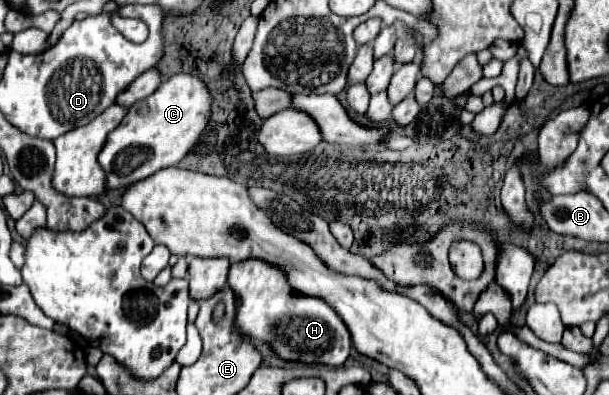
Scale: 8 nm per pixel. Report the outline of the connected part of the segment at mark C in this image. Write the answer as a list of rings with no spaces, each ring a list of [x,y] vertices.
[[[182,73],[160,83],[160,87],[152,95],[148,95],[140,103],[134,103],[128,109],[122,123],[114,131],[110,131],[102,151],[98,155],[100,167],[104,167],[104,175],[106,175],[106,189],[130,187],[132,183],[138,183],[138,181],[154,175],[160,169],[174,167],[180,159],[184,159],[184,155],[196,145],[202,131],[208,127],[210,105],[212,105],[212,95],[210,95],[208,87],[204,85],[204,81],[194,75],[182,75]]]

